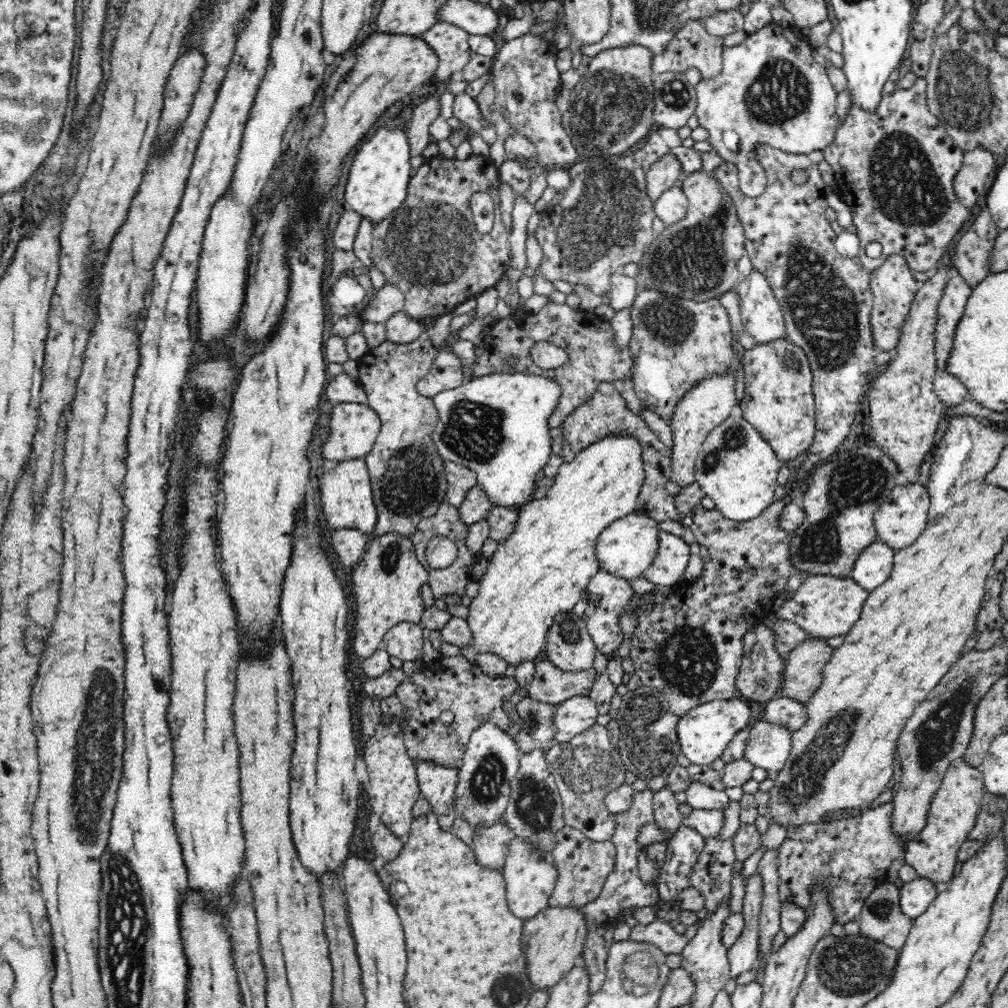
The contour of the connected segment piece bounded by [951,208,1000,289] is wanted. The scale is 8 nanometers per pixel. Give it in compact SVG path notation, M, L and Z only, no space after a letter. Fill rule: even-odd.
M984 208L972 226L958 238L951 257L954 267L972 289L990 275L989 258L1000 234L990 212Z

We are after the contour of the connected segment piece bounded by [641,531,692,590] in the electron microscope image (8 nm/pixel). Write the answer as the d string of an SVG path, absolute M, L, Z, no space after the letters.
M666 531L659 532L658 544L656 558L641 576L660 590L682 579L692 551L684 539Z

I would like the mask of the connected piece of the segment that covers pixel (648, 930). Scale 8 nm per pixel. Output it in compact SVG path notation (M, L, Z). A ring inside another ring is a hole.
M654 920L650 924L638 923L631 928L630 940L647 942L657 946L664 954L681 954L687 942L696 934L698 923L688 925L680 934L666 920Z

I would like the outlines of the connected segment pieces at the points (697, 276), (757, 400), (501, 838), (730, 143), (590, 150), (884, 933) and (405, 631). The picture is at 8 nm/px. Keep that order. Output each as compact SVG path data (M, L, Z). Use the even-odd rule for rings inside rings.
M698 170L698 172L683 174L681 179L681 189L688 201L688 212L678 224L666 226L659 236L656 235L650 248L639 260L640 289L654 288L654 291L660 291L668 296L677 296L694 302L719 298L734 288L741 277L736 263L745 252L744 228L738 221L734 203L725 190L721 189L718 179L712 173Z
M786 339L776 340L772 344L757 343L751 350L745 350L743 357L745 394L748 395L748 400L741 401L739 407L744 420L747 420L761 434L781 461L794 460L796 456L806 453L815 434L812 369L808 358L802 348Z
M504 816L496 825L477 827L473 837L473 851L482 868L503 872L506 856L510 850L510 840L514 833L508 827Z
M770 22L770 24L766 24L762 30L756 30L756 32L748 34L745 40L739 45L736 45L735 47L724 47L721 74L711 79L702 77L695 86L697 96L695 114L696 118L698 118L699 126L708 130L707 140L712 144L712 148L716 151L716 154L719 154L720 158L723 158L726 163L732 163L737 166L738 187L741 188L741 191L746 196L760 196L760 194L764 192L767 184L766 172L762 170L762 166L760 166L760 162L758 162L758 159L756 158L755 148L757 144L768 145L772 148L792 154L807 155L810 154L810 152L816 152L816 150L824 150L824 148L830 146L834 140L836 131L839 127L838 117L836 115L836 96L839 94L836 93L830 78L828 78L827 69L814 60L812 50L813 46L809 43L806 36L801 33L801 29L798 26L789 26L788 24L786 28L782 28L779 24Z
M634 44L618 48L609 48L591 57L587 67L582 69L581 79L571 90L569 107L562 113L563 128L577 149L580 161L588 158L601 159L610 155L619 155L636 142L640 142L654 123L654 85L651 69L653 52L645 46Z
M882 882L866 898L858 918L859 934L877 940L890 948L901 949L913 920L900 908L899 888Z
M415 622L395 624L385 634L382 647L386 649L386 652L397 664L408 662L408 660L416 661L423 654L423 627L422 624Z

